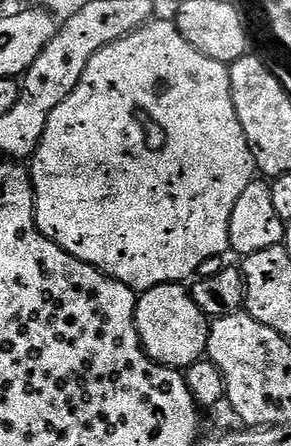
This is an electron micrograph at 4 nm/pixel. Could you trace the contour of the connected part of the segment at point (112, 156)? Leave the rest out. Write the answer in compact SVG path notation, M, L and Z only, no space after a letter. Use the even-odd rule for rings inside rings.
M151 19L142 28L128 34L125 40L104 46L104 50L100 50L86 63L76 90L72 90L72 94L68 94L68 98L64 98L64 102L52 110L42 135L42 144L34 151L28 164L30 180L34 183L34 217L39 230L68 254L85 264L91 264L114 280L127 284L138 294L161 284L176 284L186 282L186 279L189 281L205 260L221 252L229 253L228 222L232 218L232 206L236 206L236 198L240 198L245 188L256 179L254 155L232 102L229 67L208 58L208 54L200 54L196 46L188 46L180 30L169 19L158 19Z

